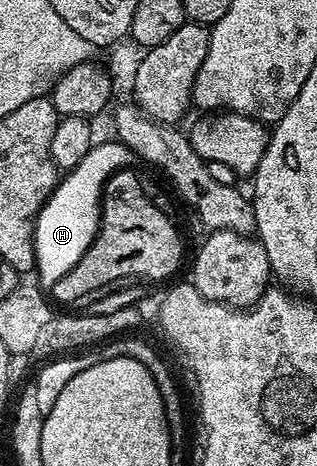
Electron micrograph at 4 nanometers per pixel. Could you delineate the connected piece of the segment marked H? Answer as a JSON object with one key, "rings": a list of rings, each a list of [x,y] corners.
{"rings":[[[110,139],[102,143],[94,144],[93,149],[83,158],[79,167],[68,170],[58,180],[56,189],[45,202],[41,212],[37,215],[37,264],[35,277],[52,287],[79,263],[79,259],[91,247],[93,240],[97,238],[99,218],[101,216],[101,192],[105,190],[105,184],[109,177],[121,169],[128,169],[135,161],[135,154],[116,139]]]}

